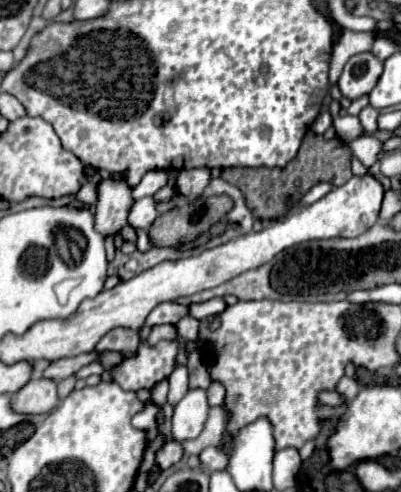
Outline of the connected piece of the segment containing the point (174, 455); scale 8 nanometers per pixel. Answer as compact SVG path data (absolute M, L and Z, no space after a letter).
M174 440L172 442L164 442L158 448L158 452L156 452L156 466L162 468L162 470L166 470L172 464L180 462L180 458L182 458L182 446L178 442L174 442Z

